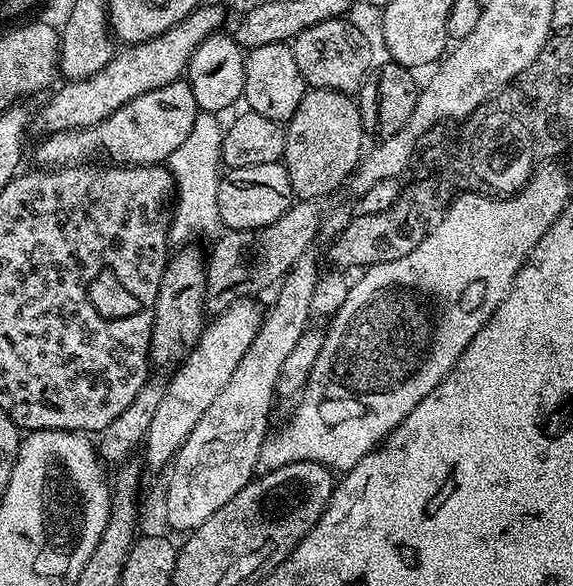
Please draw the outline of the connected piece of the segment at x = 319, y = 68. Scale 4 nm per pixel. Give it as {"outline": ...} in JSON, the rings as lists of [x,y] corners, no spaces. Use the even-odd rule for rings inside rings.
{"outline":[[[331,17],[326,23],[314,23],[314,27],[306,27],[290,43],[294,63],[298,63],[298,71],[302,71],[305,86],[313,89],[329,89],[349,95],[359,94],[362,83],[372,70],[372,45],[368,37],[344,17]]]}

